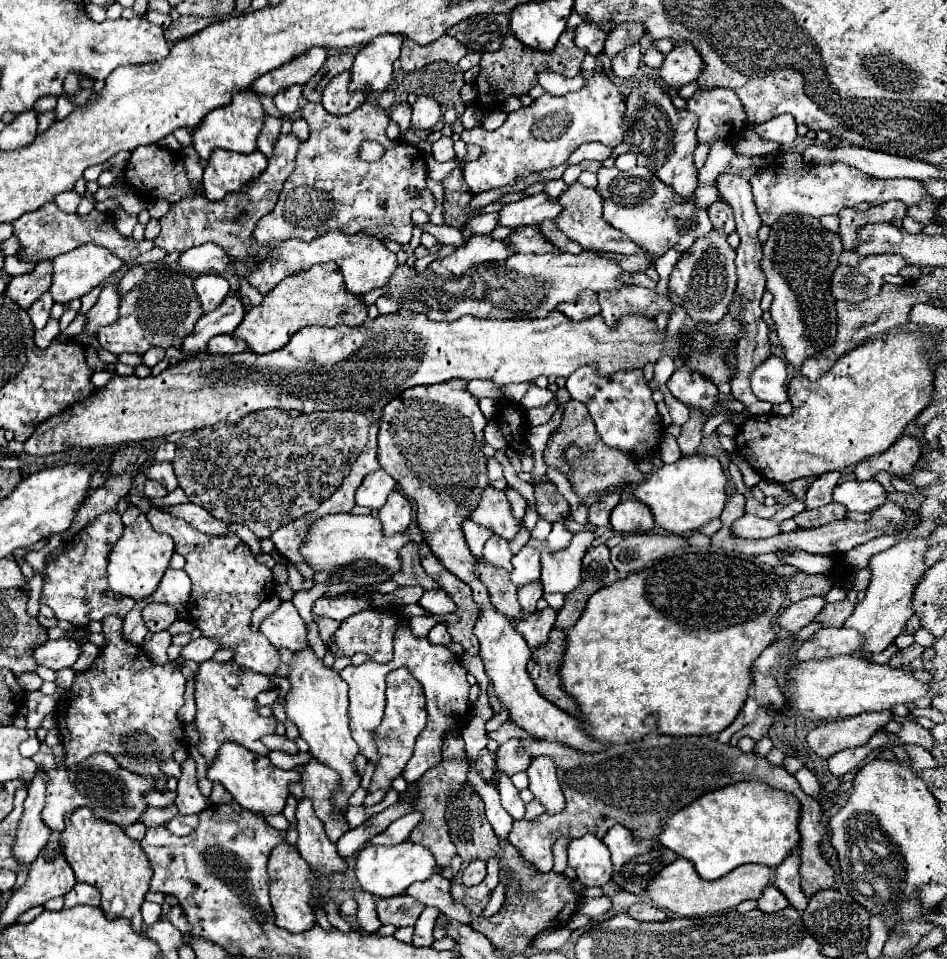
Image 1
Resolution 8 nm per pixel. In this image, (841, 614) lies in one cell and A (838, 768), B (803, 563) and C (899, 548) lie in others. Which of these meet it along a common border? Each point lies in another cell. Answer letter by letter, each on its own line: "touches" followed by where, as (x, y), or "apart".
A: apart
B: apart
C: touches (849, 616)

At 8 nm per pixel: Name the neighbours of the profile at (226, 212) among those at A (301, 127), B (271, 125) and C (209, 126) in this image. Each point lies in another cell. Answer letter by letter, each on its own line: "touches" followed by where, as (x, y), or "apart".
A: touches (295, 136)
B: touches (273, 147)
C: apart

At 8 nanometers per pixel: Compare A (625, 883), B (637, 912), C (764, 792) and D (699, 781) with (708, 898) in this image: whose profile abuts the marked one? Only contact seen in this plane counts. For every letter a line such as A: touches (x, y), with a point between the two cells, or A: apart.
A: touches (659, 872)
B: touches (660, 907)
C: touches (727, 872)
D: apart

